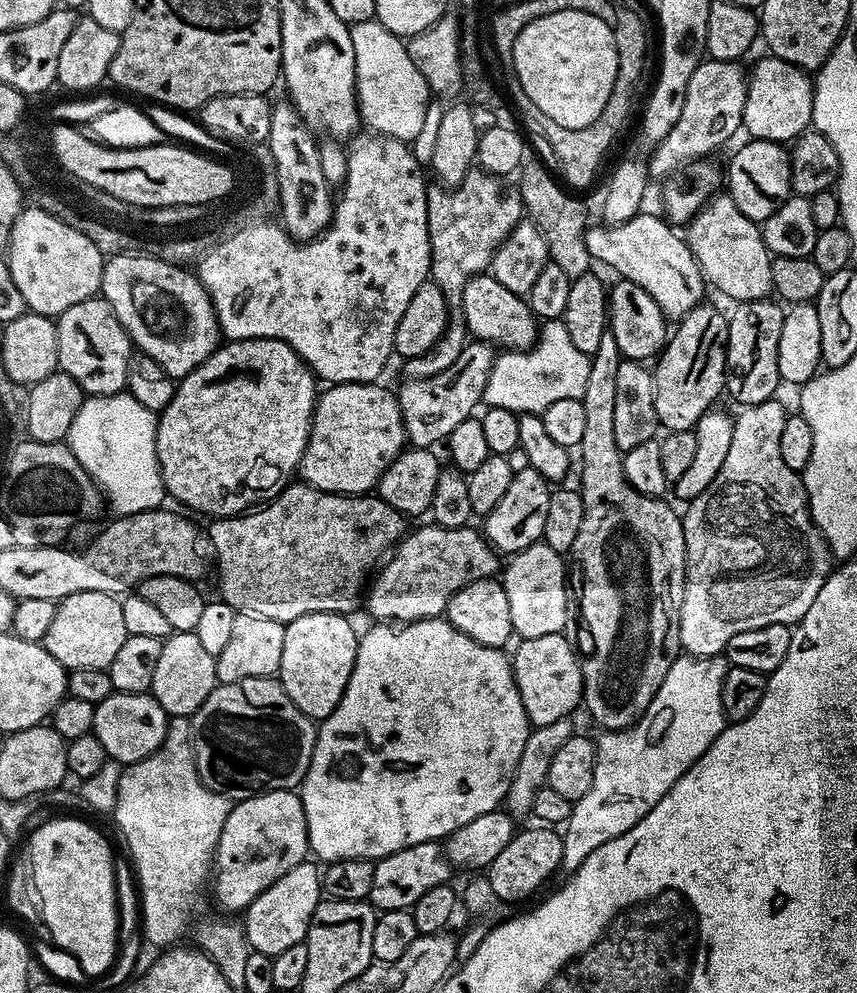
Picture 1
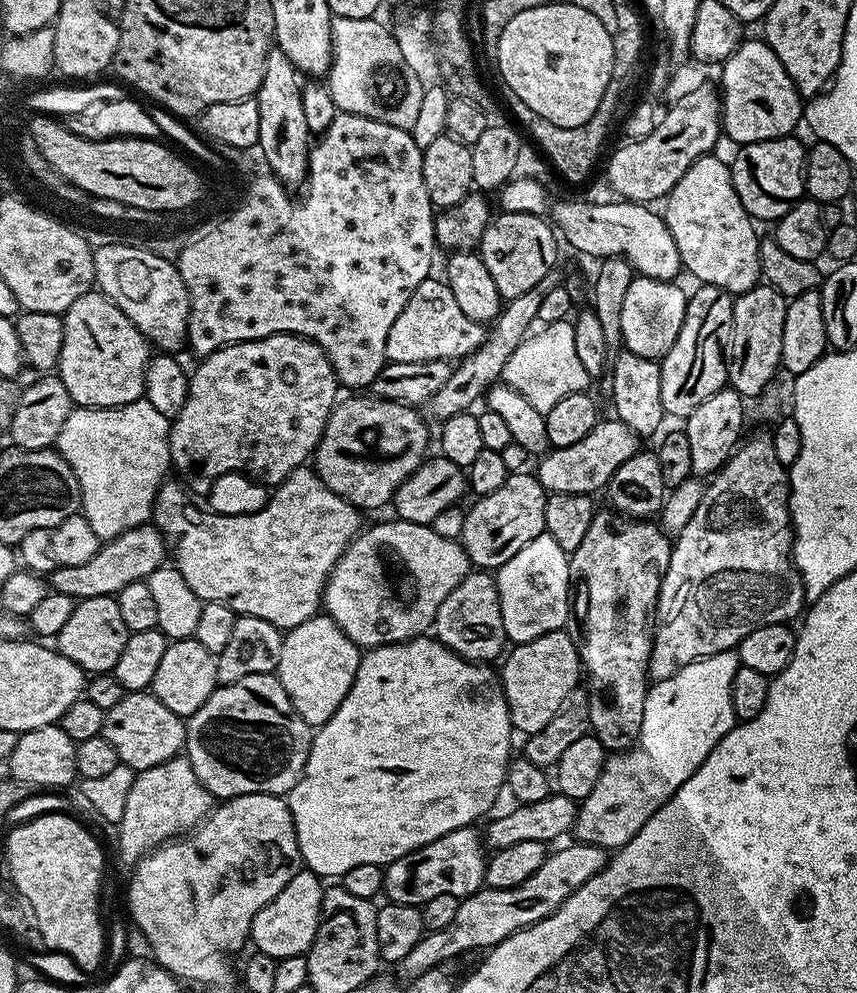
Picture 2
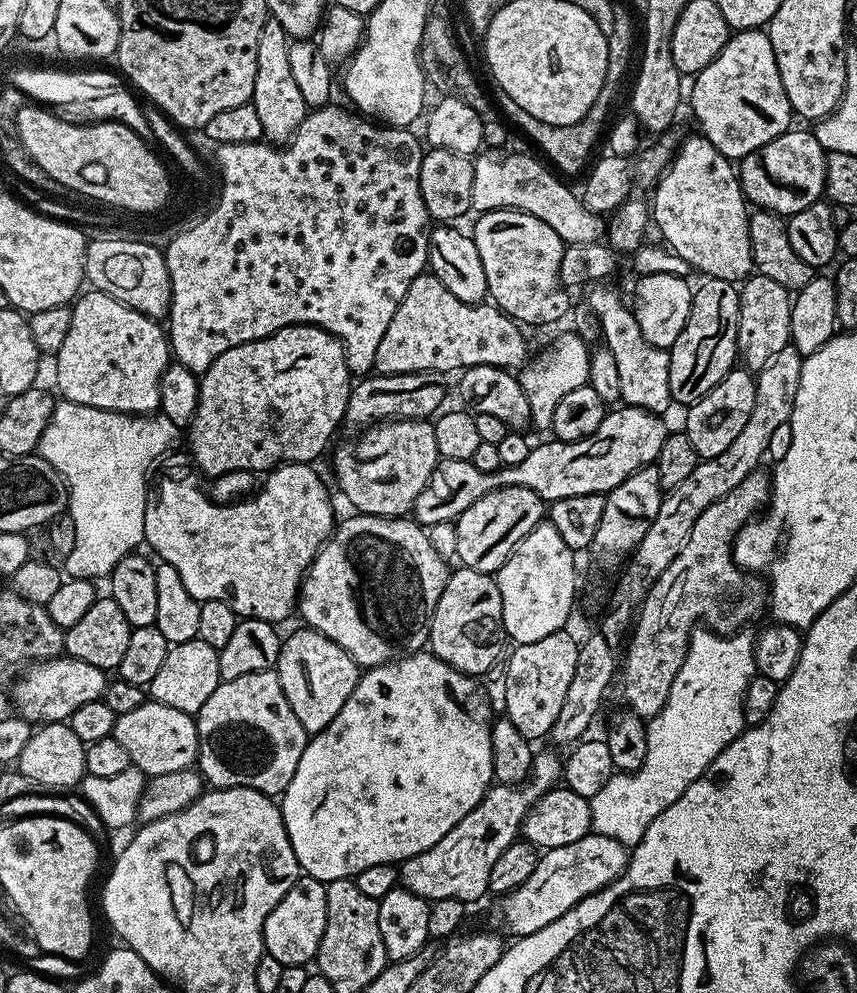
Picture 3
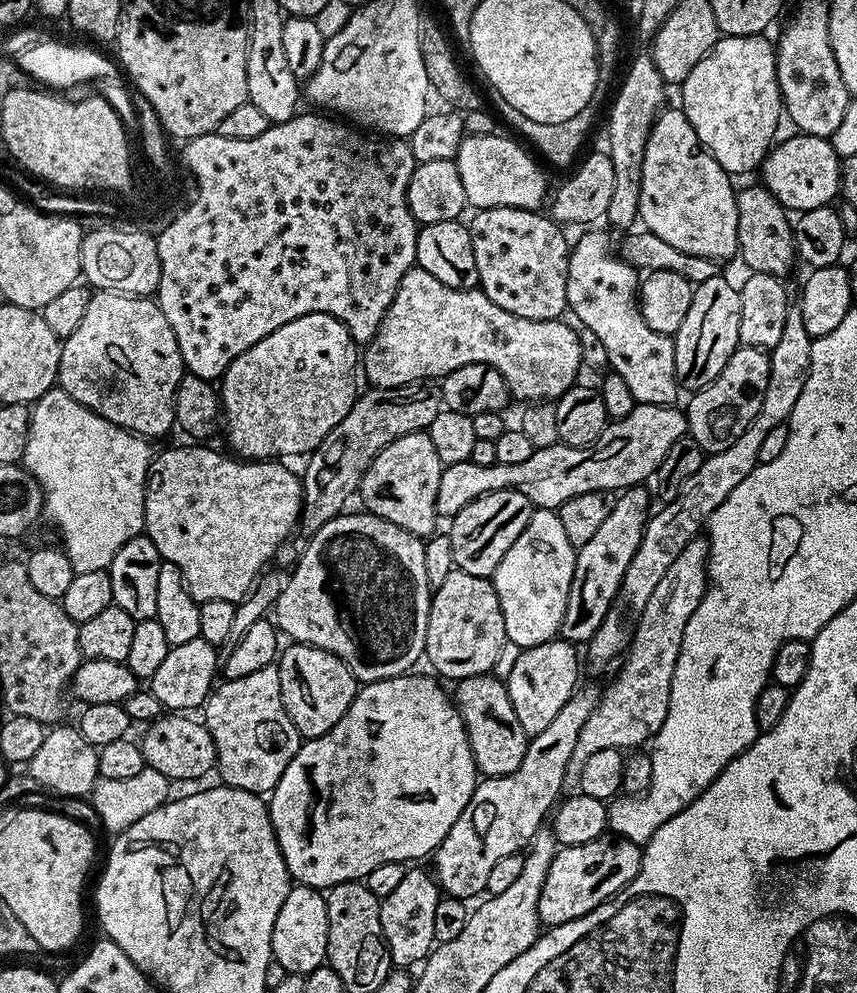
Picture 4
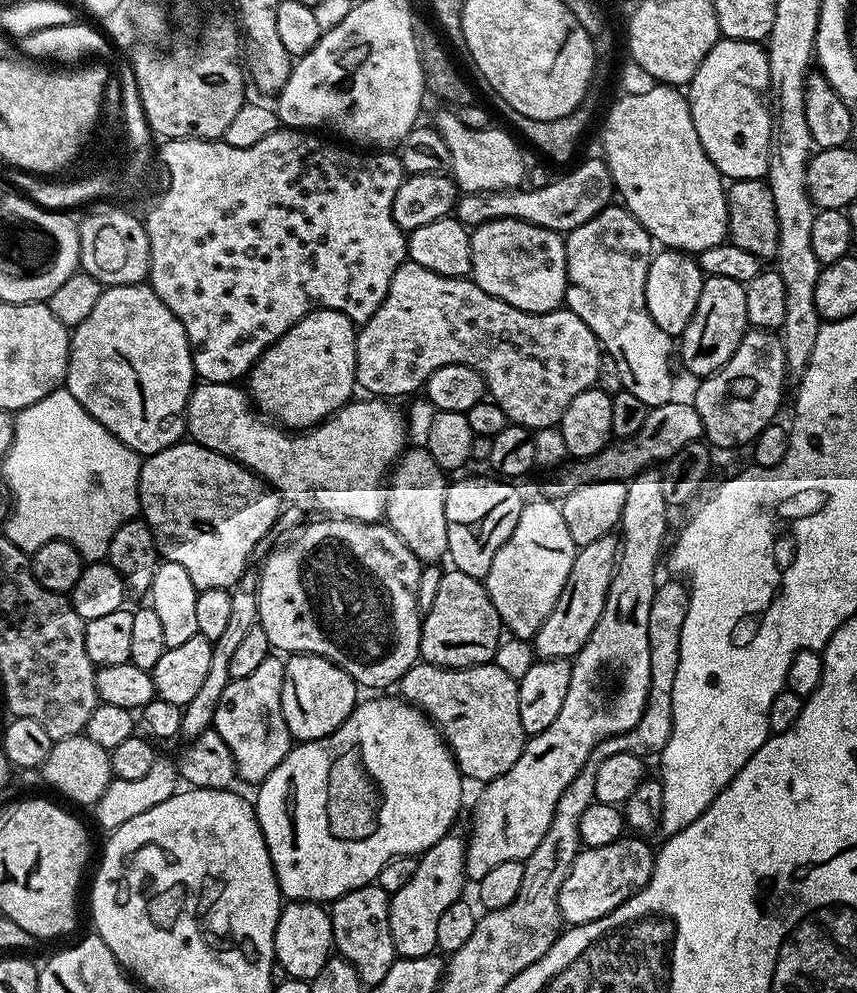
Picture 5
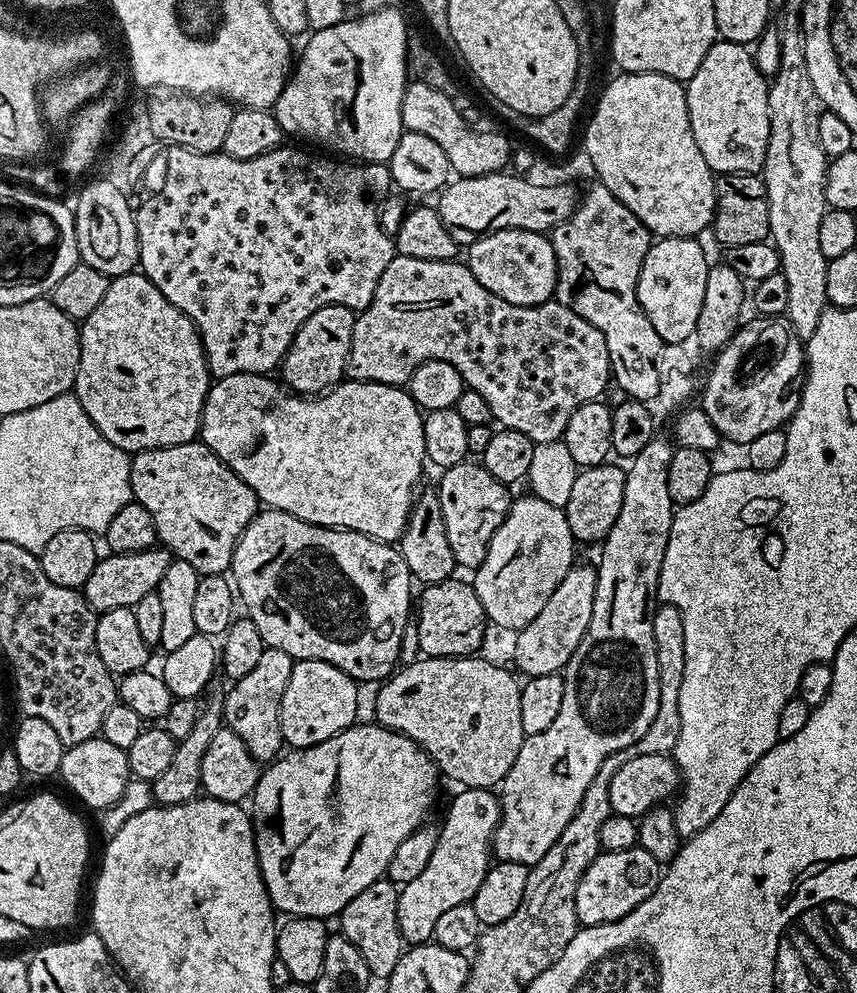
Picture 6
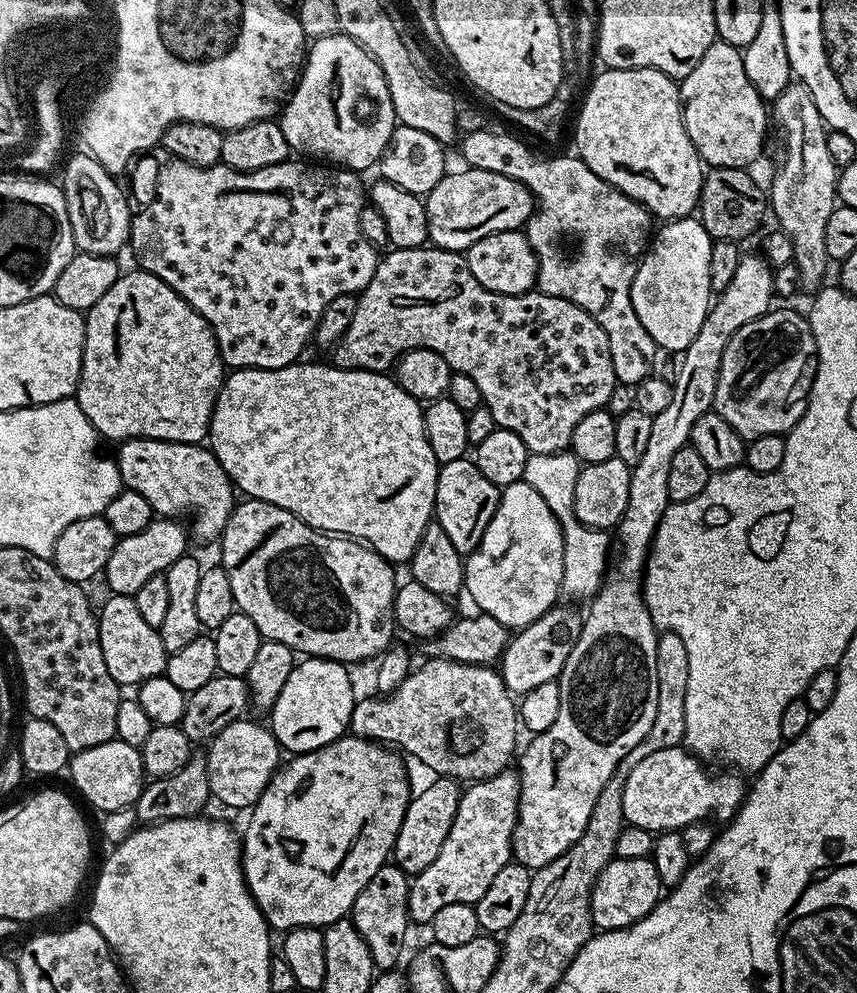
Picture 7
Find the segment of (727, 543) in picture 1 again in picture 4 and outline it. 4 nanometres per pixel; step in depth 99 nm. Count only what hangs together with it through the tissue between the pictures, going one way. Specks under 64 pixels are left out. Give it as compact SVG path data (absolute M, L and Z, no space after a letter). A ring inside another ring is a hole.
M693 538L682 554L674 558L654 594L650 594L650 602L646 602L638 614L637 620L640 621L635 621L632 639L622 656L624 665L620 673L612 685L599 695L596 708L590 718L586 718L586 726L582 726L578 734L578 742L574 742L574 754L570 754L564 775L565 785L579 785L582 766L586 766L586 761L593 754L615 748L639 749L662 730L662 722L666 722L666 714L670 710L670 686L682 646L682 634L686 634L686 622L690 622L690 614L698 610L698 602L702 602L710 587L707 562L707 539Z

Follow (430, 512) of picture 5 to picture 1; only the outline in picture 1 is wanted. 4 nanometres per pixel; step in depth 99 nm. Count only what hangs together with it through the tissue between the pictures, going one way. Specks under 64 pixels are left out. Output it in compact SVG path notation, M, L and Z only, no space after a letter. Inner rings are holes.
M376 382L333 384L317 395L306 450L298 469L299 479L303 483L323 492L335 492L338 496L362 496L371 493L379 485L382 474L406 448L400 401L380 386Z

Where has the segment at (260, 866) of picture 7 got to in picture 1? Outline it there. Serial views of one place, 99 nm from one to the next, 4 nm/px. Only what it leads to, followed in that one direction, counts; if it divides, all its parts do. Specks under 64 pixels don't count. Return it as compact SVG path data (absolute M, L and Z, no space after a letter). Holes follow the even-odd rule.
M438 616L429 620L415 620L409 624L376 622L371 626L373 628L365 636L363 633L359 637L354 670L338 706L319 725L312 761L298 788L306 810L308 846L311 855L317 856L317 861L358 858L375 862L410 846L443 841L454 830L466 826L466 822L474 822L474 818L482 818L482 814L497 811L505 803L510 782L518 770L518 758L522 758L522 750L530 731L526 706L522 706L522 694L518 694L507 651L482 646L474 642L474 638L466 638L466 634L462 634L447 618Z

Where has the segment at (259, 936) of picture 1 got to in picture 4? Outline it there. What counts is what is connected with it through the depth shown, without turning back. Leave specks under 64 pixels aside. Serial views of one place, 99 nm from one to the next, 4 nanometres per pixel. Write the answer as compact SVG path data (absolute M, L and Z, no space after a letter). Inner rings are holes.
M305 884L289 887L286 902L274 918L272 935L272 958L294 976L305 977L316 968L325 967L328 959L328 901L325 893Z

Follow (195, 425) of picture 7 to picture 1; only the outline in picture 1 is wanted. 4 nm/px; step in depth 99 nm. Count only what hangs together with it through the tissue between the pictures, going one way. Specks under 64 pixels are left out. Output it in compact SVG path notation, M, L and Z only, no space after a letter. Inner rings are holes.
M93 298L70 306L70 310L60 313L56 320L56 333L59 371L74 378L85 394L109 396L125 391L134 345L107 300Z

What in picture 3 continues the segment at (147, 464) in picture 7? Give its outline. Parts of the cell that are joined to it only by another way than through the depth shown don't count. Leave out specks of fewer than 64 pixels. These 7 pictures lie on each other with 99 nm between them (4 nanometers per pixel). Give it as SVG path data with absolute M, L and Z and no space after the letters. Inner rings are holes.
M180 451L163 457L164 469L160 472L160 481L157 484L155 481L146 506L144 544L152 547L163 563L178 570L186 590L190 590L195 600L226 602L237 617L279 625L280 620L297 611L304 575L308 573L320 547L332 534L334 519L327 486L320 481L311 463L282 464L263 477L264 485L257 496L240 500L237 504L215 504L207 500L200 489L201 477L191 455Z

